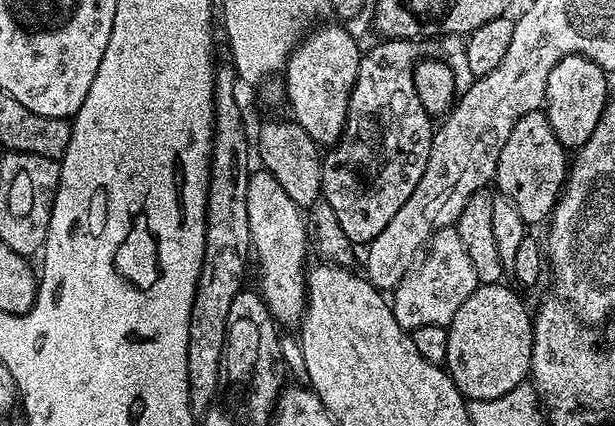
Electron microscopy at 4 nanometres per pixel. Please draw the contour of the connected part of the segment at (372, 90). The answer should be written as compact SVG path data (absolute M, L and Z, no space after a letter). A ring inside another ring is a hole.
M393 38L378 43L382 44L365 51L357 68L342 137L322 157L321 199L332 206L354 246L369 246L396 218L400 206L412 198L431 156L434 122L426 114L414 84L414 67L422 56L419 45ZM354 166L368 168L369 176L349 172Z

